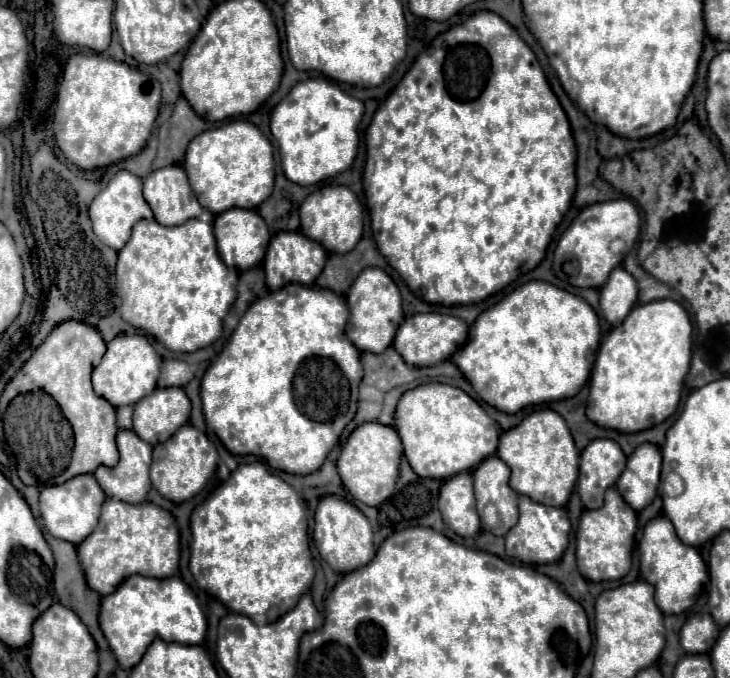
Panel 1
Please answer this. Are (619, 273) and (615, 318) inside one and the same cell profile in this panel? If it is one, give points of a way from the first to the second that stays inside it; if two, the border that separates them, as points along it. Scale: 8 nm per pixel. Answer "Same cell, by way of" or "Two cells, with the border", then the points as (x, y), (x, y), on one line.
Same cell, by way of (625, 284), (615, 306), (613, 316)

